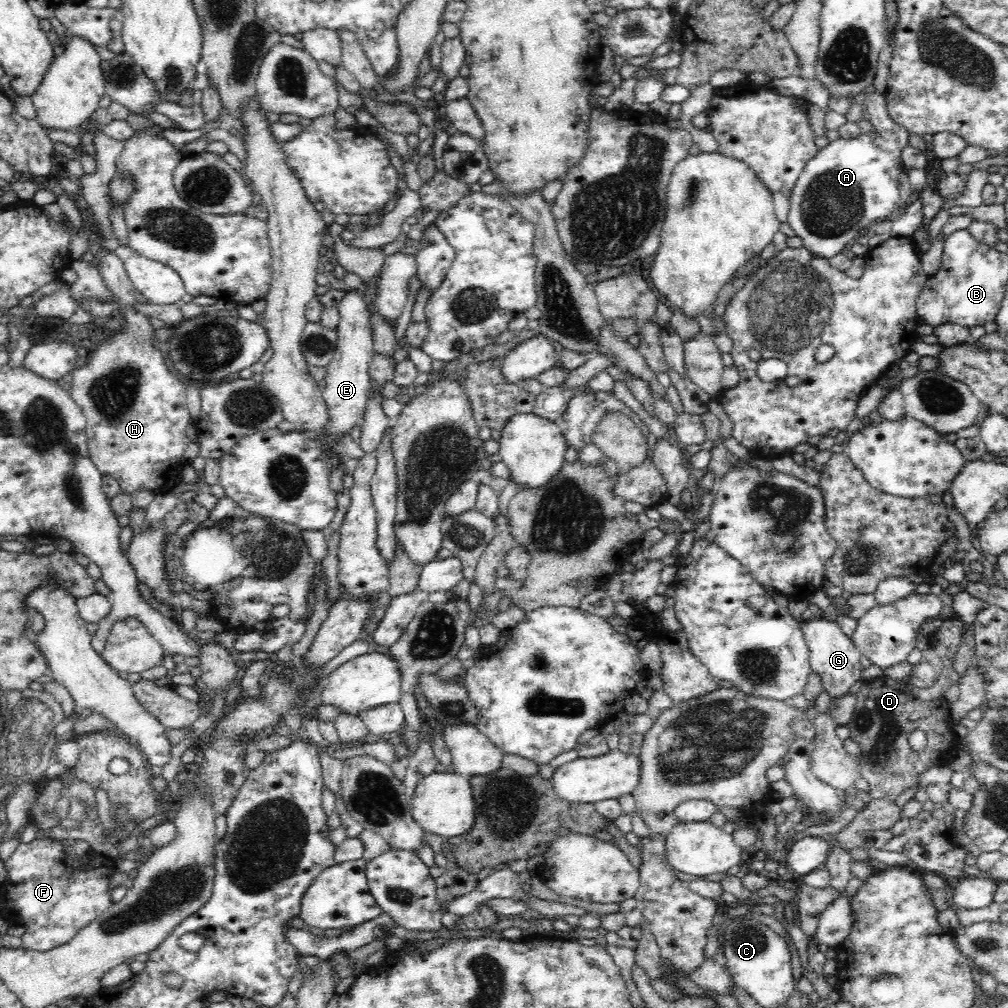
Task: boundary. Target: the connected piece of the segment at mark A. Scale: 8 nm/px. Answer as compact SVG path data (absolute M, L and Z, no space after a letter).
M879 92L866 94L864 100L864 118L874 125L874 130L866 134L863 130L849 139L840 137L830 141L812 158L798 176L794 188L789 195L790 210L787 223L794 234L800 236L802 244L815 255L832 258L845 252L858 237L862 228L869 228L873 224L886 220L900 208L900 186L898 185L898 163L902 163L902 150L908 144L910 137L908 129L899 125L889 115L885 96Z

